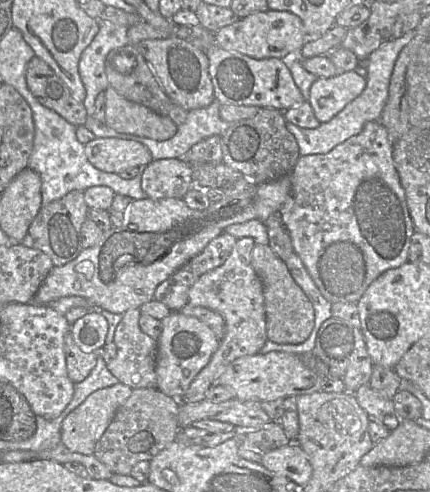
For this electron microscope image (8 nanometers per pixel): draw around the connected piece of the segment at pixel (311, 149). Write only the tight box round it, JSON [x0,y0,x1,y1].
[286,30,414,157]

